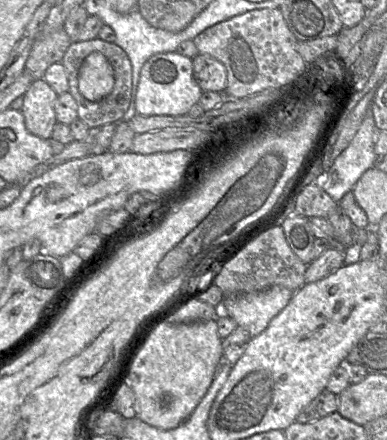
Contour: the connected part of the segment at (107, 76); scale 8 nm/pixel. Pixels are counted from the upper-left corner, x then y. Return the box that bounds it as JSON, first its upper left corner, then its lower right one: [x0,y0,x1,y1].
[78,52,114,102]

